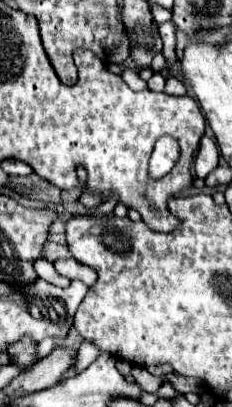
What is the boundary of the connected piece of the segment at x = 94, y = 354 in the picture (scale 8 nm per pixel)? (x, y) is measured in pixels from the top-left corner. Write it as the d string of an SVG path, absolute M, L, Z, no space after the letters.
M83 339L83 343L81 343L81 347L79 347L77 353L77 361L75 361L75 365L73 365L73 371L75 371L75 373L85 371L101 353L103 353L103 351L101 351L95 343L91 343L89 339Z

